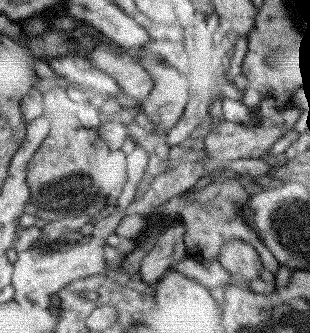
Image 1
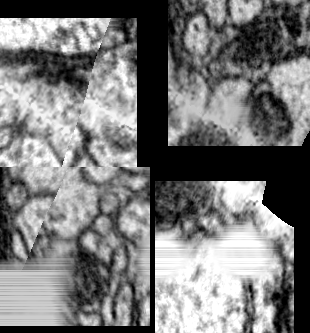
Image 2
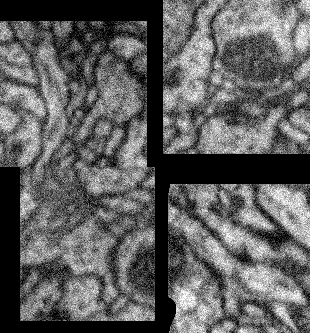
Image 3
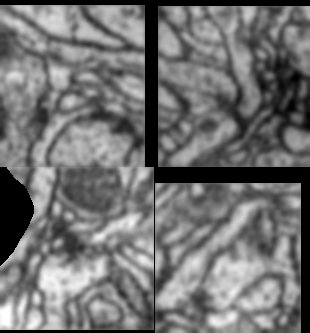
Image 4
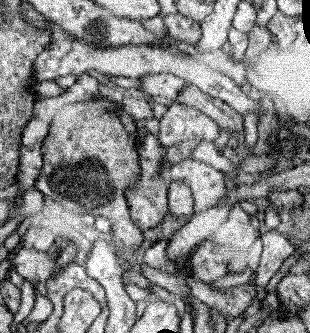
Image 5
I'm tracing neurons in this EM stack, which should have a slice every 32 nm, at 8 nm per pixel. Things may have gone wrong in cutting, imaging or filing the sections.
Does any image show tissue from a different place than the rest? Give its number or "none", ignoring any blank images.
2

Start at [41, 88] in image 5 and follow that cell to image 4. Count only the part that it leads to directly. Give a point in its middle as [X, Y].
[71, 101]

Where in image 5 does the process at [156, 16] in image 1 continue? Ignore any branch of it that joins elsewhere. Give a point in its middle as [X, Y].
[190, 9]

